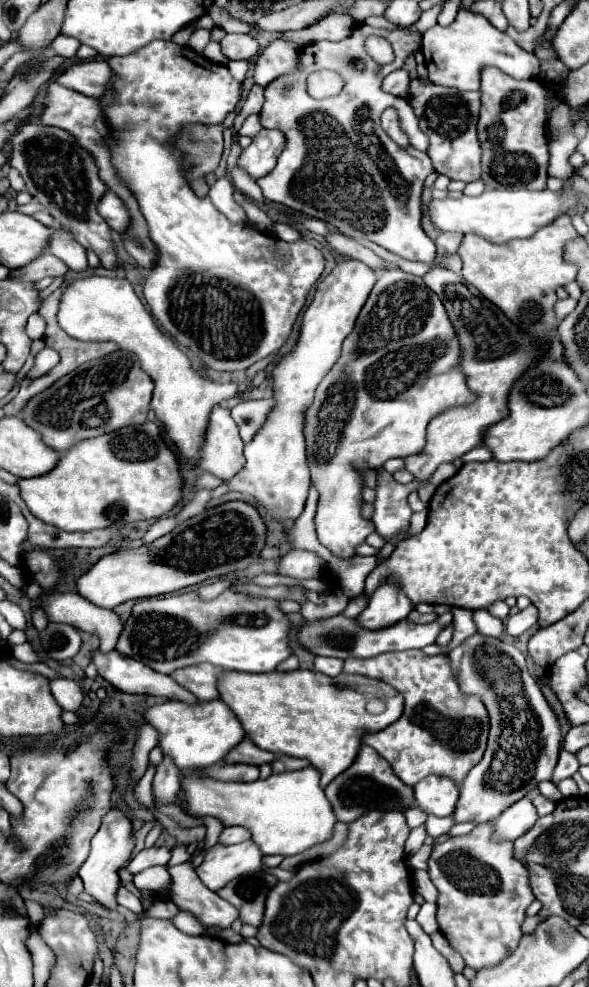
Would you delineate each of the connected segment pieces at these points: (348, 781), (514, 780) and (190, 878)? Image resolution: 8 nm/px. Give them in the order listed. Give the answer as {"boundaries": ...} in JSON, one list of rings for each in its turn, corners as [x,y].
{"boundaries":[[[[367,745],[361,747],[355,763],[325,787],[325,795],[331,801],[337,819],[343,823],[355,821],[355,819],[359,819],[359,815],[363,815],[371,809],[405,811],[409,807],[417,807],[415,797],[413,797],[413,787],[405,785],[399,777],[395,777],[391,765],[375,749],[371,749]]],[[[475,633],[469,639],[465,639],[457,649],[453,649],[449,653],[449,657],[451,657],[451,667],[453,667],[453,673],[457,677],[461,691],[479,695],[491,717],[491,731],[489,731],[489,743],[487,743],[485,755],[461,783],[461,795],[459,795],[455,813],[451,817],[455,823],[493,821],[509,805],[513,805],[515,801],[525,797],[529,791],[537,789],[537,785],[541,781],[551,779],[551,773],[559,759],[559,749],[561,749],[561,739],[563,739],[561,723],[559,723],[559,717],[553,711],[553,707],[543,697],[539,685],[529,675],[523,653],[517,647],[513,647],[511,643]]],[[[191,861],[171,865],[169,873],[173,877],[171,901],[181,911],[189,911],[191,915],[195,915],[201,925],[217,925],[221,929],[227,929],[239,917],[239,911],[231,903],[223,901],[215,891],[207,889],[199,881]]]]}

